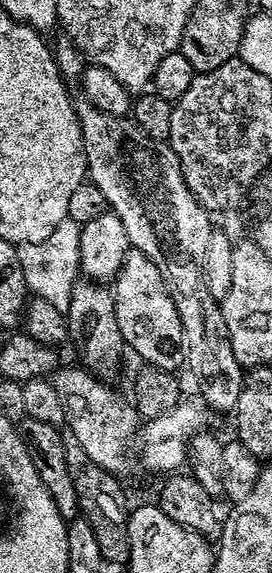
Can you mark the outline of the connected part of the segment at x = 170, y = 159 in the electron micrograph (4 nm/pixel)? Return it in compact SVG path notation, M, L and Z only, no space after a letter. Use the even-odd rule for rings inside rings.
M85 98L75 100L75 113L83 131L83 149L87 155L87 176L90 183L99 187L106 207L117 218L121 218L131 248L145 254L145 258L149 258L149 262L153 262L153 266L161 270L161 278L173 298L173 306L177 306L177 318L181 318L183 327L185 364L188 369L191 367L191 372L199 383L198 395L208 409L215 411L216 408L219 412L230 413L243 389L245 369L233 354L220 301L215 300L213 294L209 294L209 286L205 286L203 267L205 249L209 247L213 231L212 217L189 190L177 154L171 149L170 143L149 138L141 129L136 128L134 119L105 114Z

